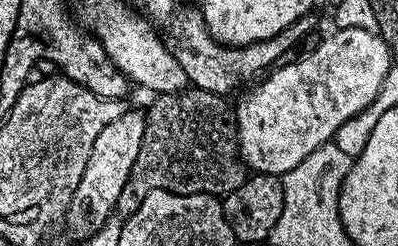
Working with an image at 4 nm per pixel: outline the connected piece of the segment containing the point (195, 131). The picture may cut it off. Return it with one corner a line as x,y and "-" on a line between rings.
187,88
177,94
160,94
153,99
150,110
145,111
146,127
144,128
143,144
137,153
136,162
132,166
131,175
124,185
117,204
117,213
129,216
144,204
144,196
153,190
167,190
173,194
212,194
225,196
236,192
240,184
248,176
238,152
238,127
236,114
223,95
212,90

